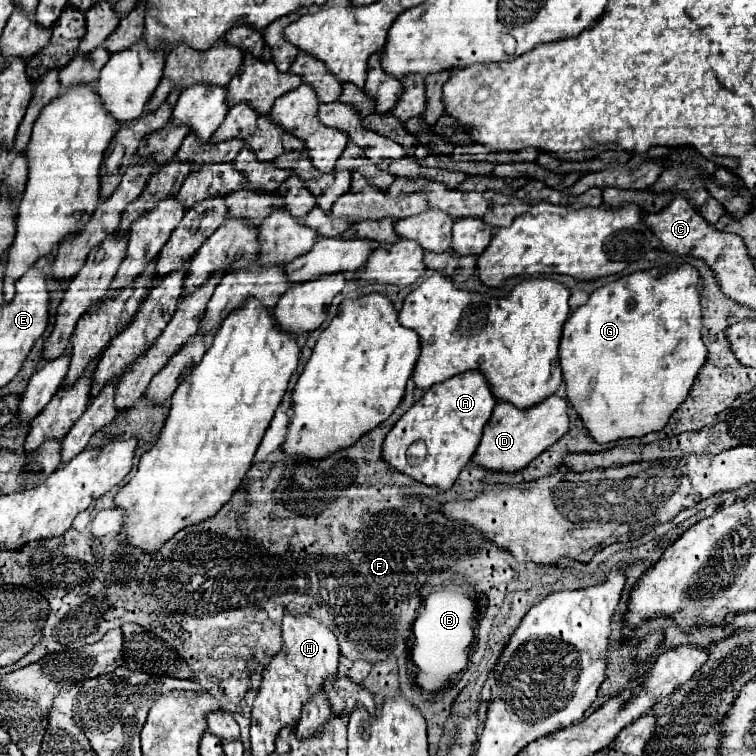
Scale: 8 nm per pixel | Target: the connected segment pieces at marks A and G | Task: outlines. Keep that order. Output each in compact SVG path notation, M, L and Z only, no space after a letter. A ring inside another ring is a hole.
M470 370L448 378L446 382L438 382L430 386L424 396L414 402L410 410L394 424L384 440L382 456L390 466L412 476L414 480L446 490L454 484L462 468L476 452L484 424L490 420L496 402L498 400L480 370ZM420 440L426 444L426 456L408 458L408 448Z
M682 264L674 270L638 270L606 282L590 294L584 306L570 314L564 324L558 360L568 400L594 440L612 442L618 438L640 438L648 432L656 432L668 422L678 404L686 400L694 378L708 356L702 342L700 284L702 276L692 264Z

